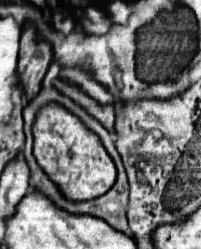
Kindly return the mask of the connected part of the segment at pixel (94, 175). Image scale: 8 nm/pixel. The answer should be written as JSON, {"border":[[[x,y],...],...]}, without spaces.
{"border":[[[45,105],[37,121],[33,125],[33,153],[39,167],[47,173],[47,177],[59,187],[61,195],[69,201],[87,201],[101,197],[113,185],[117,173],[111,157],[105,153],[97,135],[91,133],[75,115],[71,115],[61,105]]]}

